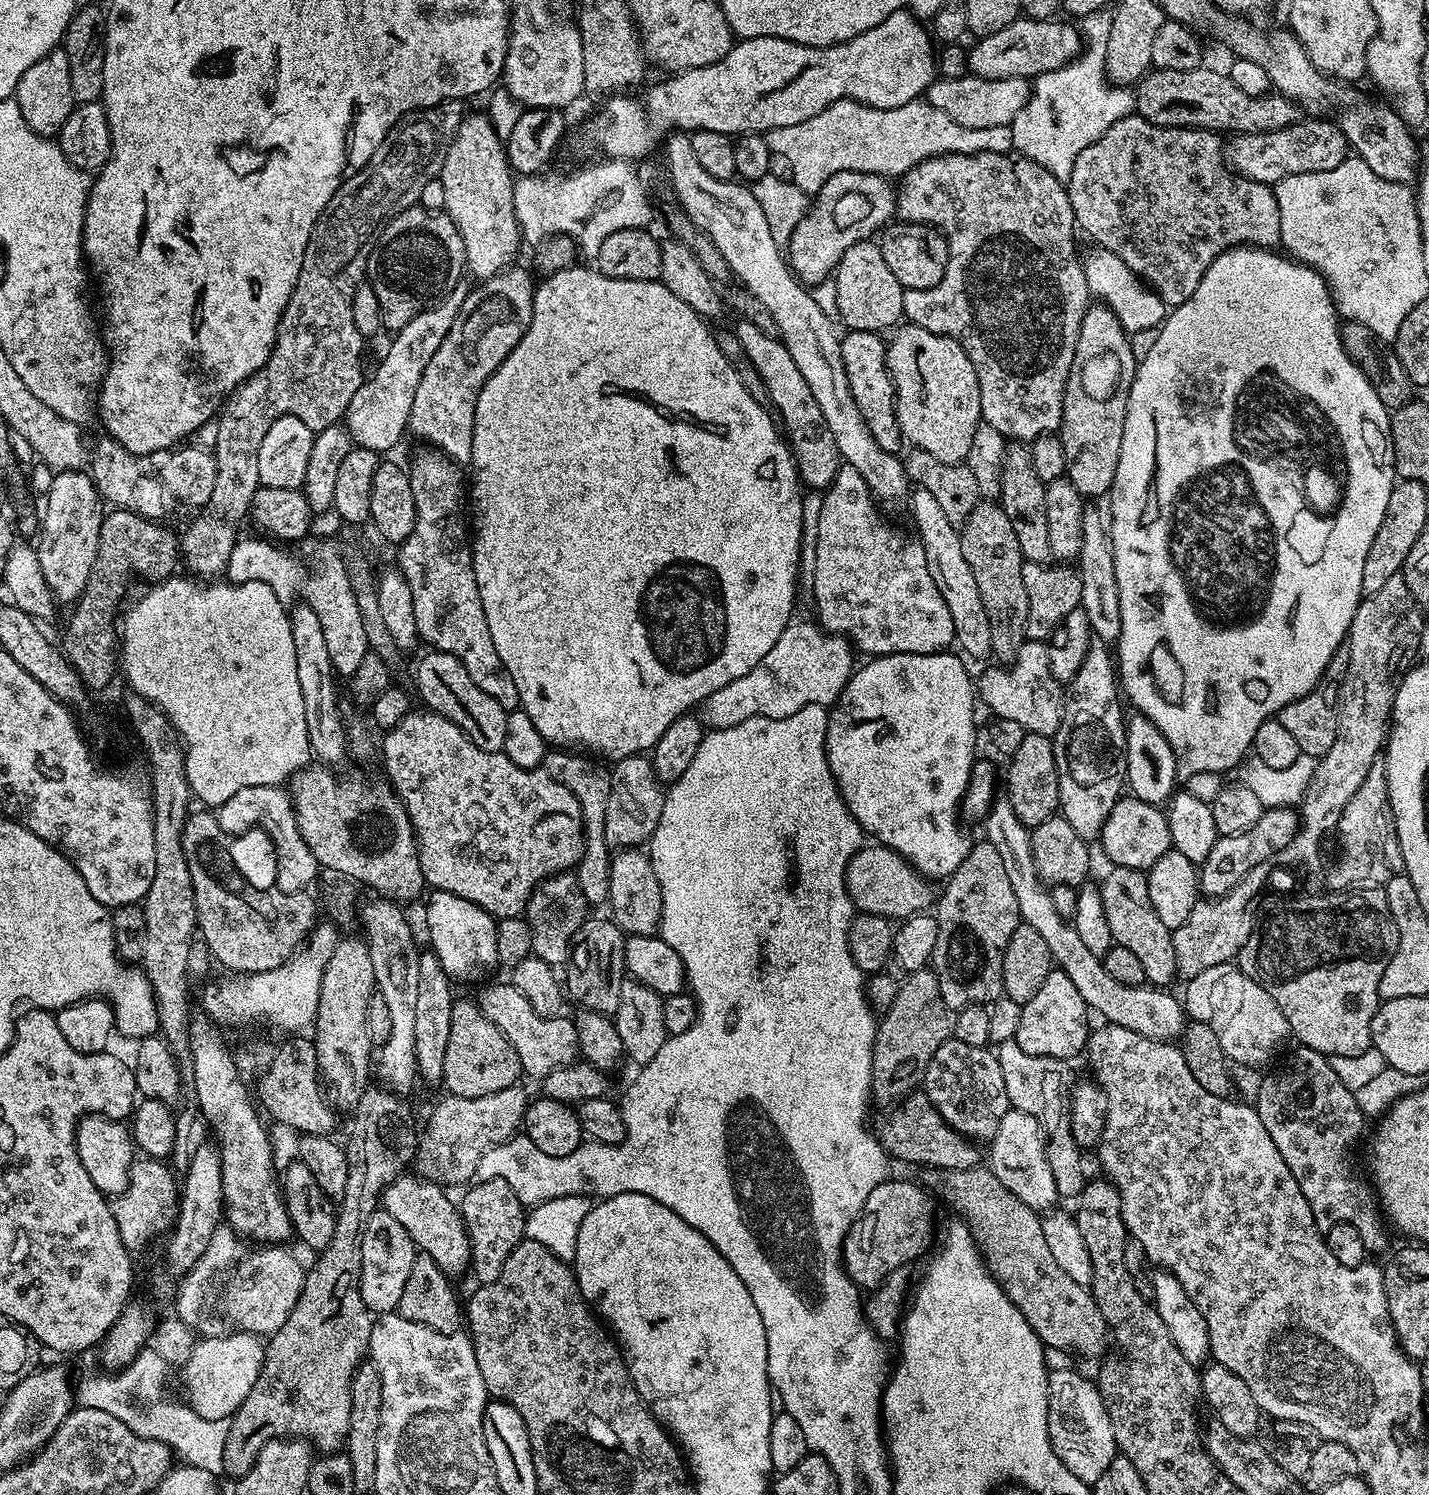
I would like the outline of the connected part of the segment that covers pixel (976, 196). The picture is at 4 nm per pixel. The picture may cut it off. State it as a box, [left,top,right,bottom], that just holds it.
[896,152,1090,442]

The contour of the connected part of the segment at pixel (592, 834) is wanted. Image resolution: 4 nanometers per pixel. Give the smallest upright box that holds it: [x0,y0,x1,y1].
[543,750,612,905]

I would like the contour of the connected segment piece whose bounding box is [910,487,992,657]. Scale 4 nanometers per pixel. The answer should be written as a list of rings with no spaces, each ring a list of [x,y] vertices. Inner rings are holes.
[[[913,487],[910,492],[910,512],[916,523],[918,542],[924,547],[928,569],[932,572],[934,582],[946,598],[946,606],[950,606],[950,618],[954,618],[955,643],[960,644],[959,651],[965,657],[988,656],[992,650],[990,642],[990,618],[986,614],[986,606],[982,606],[982,594],[978,594],[978,582],[974,582],[974,574],[970,565],[962,555],[962,542],[957,525],[946,518],[942,505],[933,498],[930,490]]]

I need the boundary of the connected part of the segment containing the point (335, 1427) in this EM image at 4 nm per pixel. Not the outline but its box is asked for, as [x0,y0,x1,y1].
[222,1086,418,1478]

